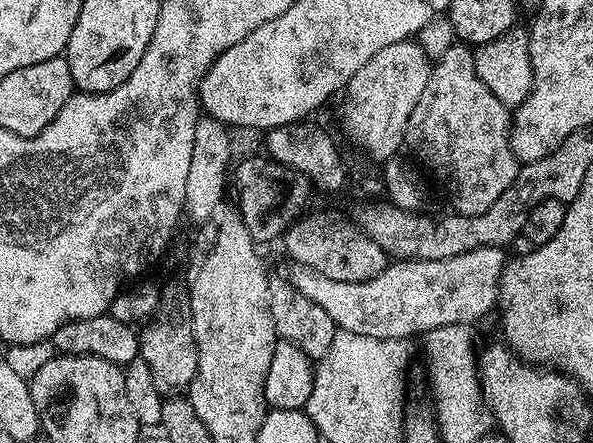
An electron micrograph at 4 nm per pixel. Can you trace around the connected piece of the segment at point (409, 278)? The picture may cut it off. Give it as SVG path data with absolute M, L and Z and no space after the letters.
M480 247L465 254L439 261L396 260L388 264L383 273L365 282L333 281L322 275L298 270L295 285L308 300L314 301L329 317L334 326L345 332L358 333L380 339L400 339L424 335L431 329L453 324L474 324L496 304L497 284L505 264L504 250L500 247Z

